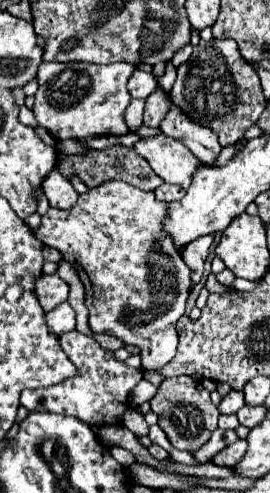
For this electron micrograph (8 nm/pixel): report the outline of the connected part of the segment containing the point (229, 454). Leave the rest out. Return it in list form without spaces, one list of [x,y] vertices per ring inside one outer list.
[[[239,439],[233,445],[229,445],[223,451],[219,451],[211,461],[215,465],[219,465],[219,467],[233,467],[245,455],[245,449],[247,449],[247,441]]]

